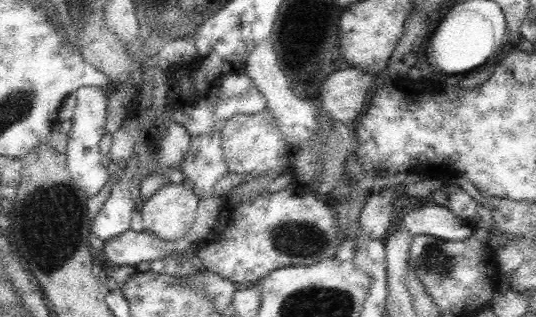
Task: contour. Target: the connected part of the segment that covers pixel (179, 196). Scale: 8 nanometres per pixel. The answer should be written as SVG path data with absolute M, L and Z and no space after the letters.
M167 182L143 200L140 214L144 228L167 242L183 238L193 224L198 196L183 183Z

